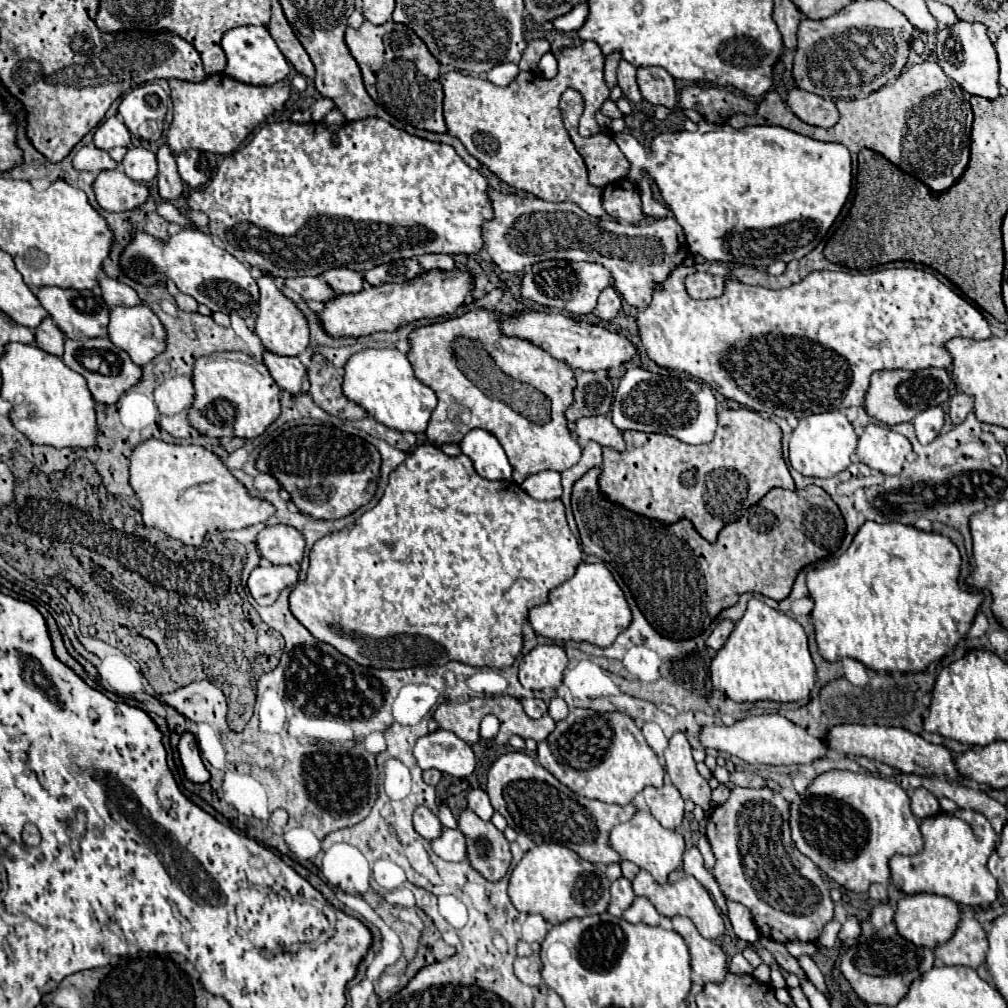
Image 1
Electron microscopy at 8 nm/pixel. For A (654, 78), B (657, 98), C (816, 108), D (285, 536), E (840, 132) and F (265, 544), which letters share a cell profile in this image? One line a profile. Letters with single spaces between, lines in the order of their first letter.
A B
C
D F
E

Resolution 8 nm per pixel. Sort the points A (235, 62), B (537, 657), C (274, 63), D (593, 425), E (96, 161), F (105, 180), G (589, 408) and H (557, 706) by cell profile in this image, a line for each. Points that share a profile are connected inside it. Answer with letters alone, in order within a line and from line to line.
A C
B
D
E
F
G
H

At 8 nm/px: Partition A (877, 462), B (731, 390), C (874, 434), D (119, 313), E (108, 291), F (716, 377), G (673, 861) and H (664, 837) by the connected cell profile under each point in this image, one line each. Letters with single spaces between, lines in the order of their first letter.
A C
B F
D
E
G H

